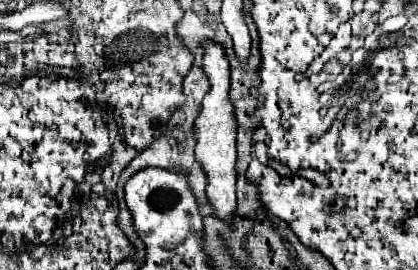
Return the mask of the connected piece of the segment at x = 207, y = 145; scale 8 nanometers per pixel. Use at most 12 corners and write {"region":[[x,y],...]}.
{"region":[[205,43],[211,91],[195,121],[195,155],[219,219],[235,199],[235,117],[229,61]]}

